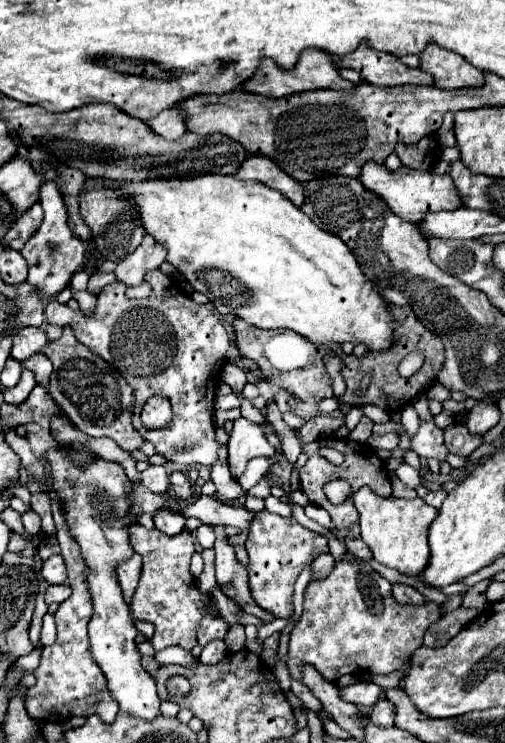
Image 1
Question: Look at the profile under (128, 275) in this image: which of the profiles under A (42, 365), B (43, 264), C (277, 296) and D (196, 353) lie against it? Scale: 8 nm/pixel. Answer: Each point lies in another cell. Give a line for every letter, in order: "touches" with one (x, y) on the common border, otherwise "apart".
A: apart
B: apart
C: touches (159, 244)
D: touches (150, 271)

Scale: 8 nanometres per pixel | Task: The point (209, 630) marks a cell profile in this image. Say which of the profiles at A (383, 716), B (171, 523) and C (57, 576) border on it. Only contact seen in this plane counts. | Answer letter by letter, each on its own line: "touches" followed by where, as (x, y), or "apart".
A: apart
B: apart
C: apart

